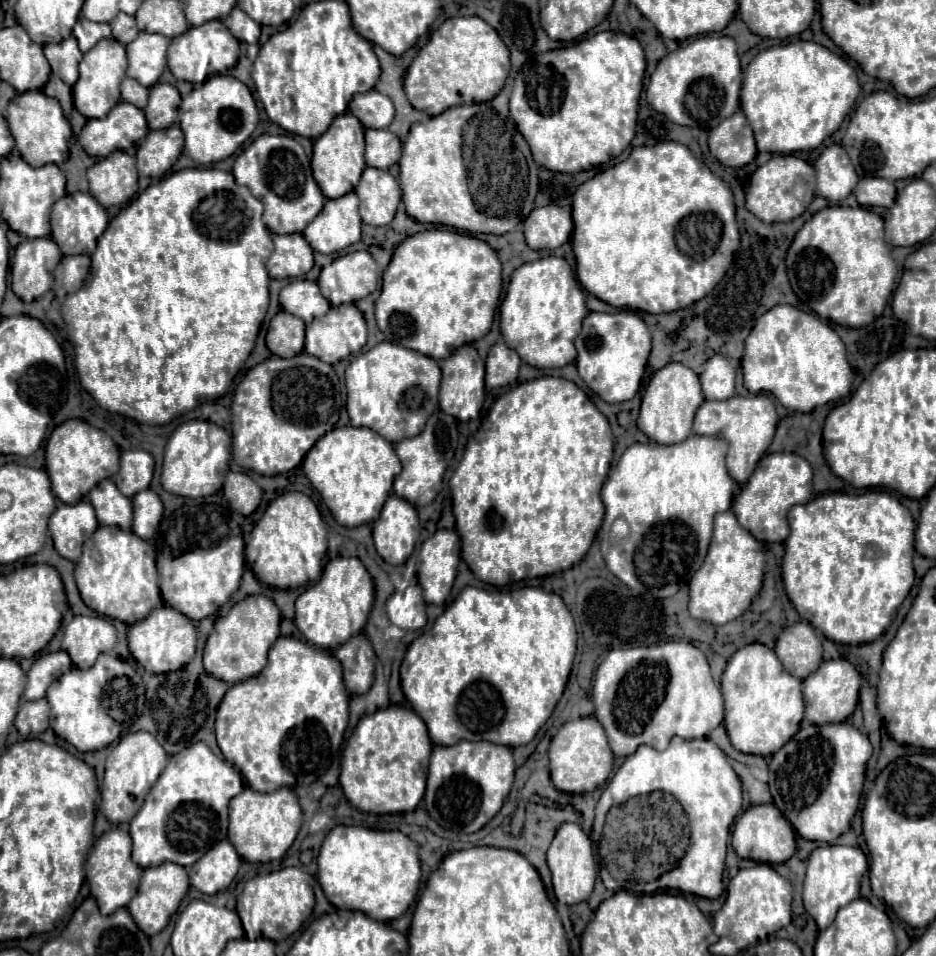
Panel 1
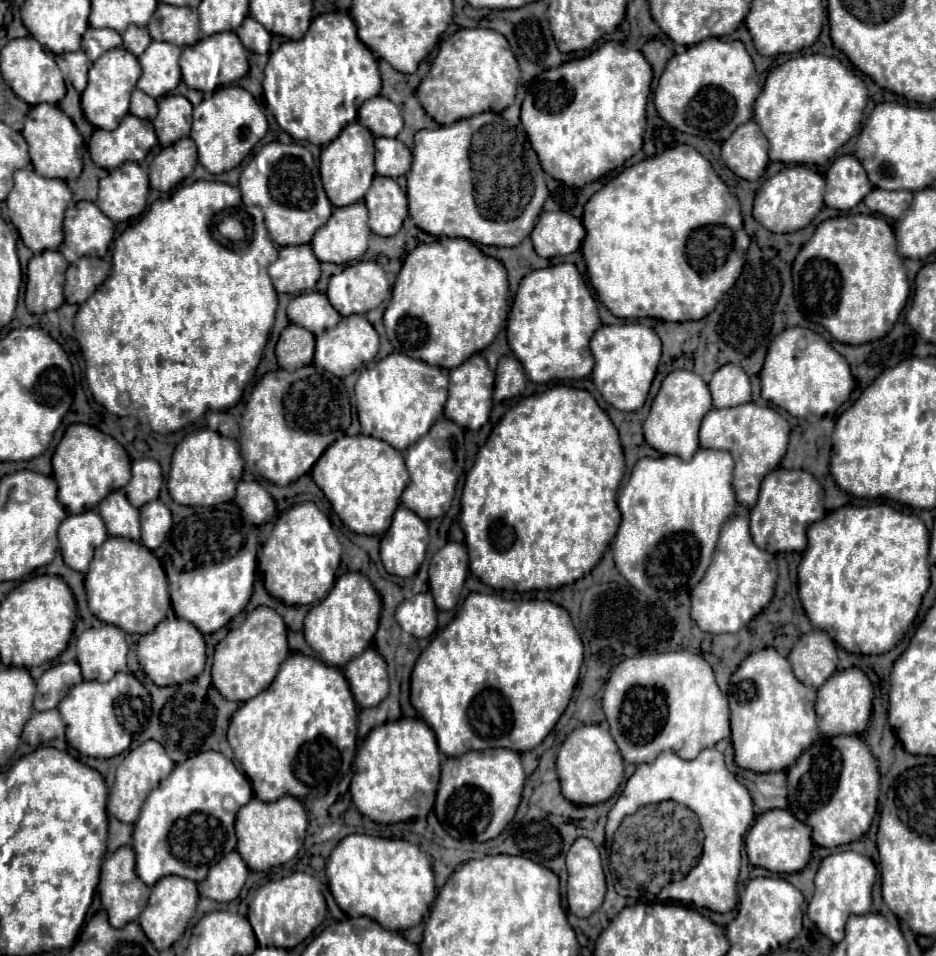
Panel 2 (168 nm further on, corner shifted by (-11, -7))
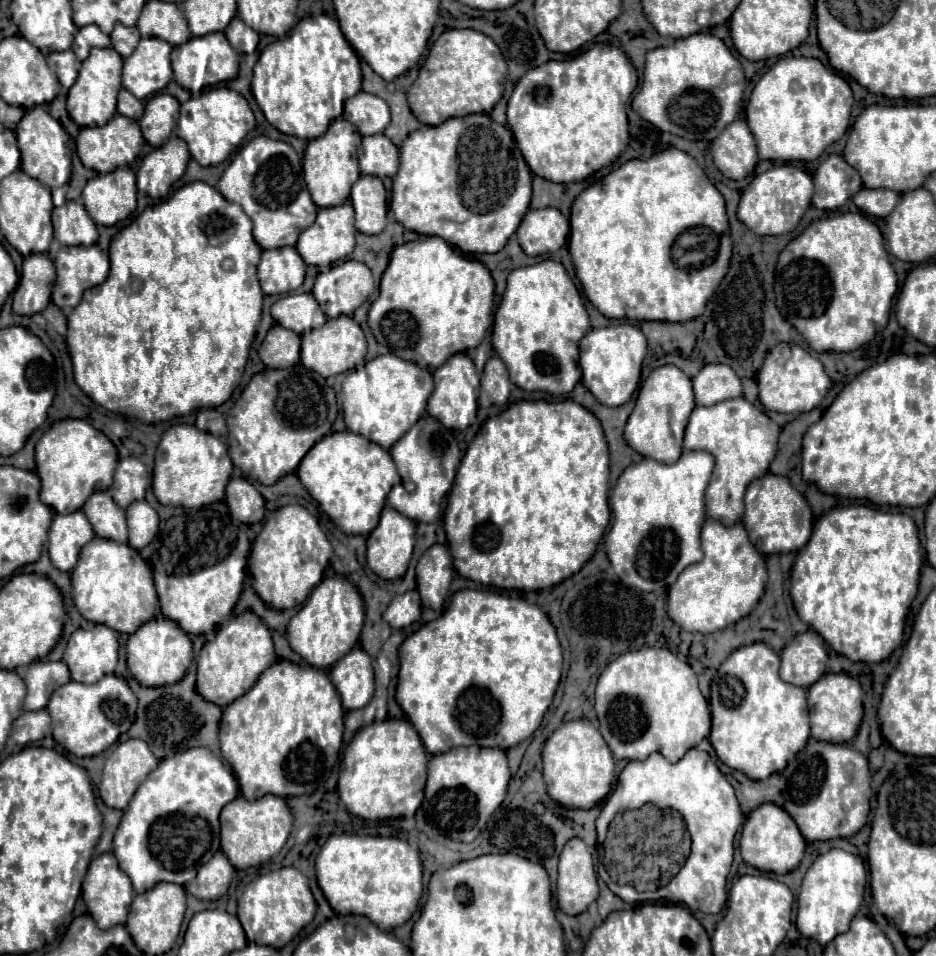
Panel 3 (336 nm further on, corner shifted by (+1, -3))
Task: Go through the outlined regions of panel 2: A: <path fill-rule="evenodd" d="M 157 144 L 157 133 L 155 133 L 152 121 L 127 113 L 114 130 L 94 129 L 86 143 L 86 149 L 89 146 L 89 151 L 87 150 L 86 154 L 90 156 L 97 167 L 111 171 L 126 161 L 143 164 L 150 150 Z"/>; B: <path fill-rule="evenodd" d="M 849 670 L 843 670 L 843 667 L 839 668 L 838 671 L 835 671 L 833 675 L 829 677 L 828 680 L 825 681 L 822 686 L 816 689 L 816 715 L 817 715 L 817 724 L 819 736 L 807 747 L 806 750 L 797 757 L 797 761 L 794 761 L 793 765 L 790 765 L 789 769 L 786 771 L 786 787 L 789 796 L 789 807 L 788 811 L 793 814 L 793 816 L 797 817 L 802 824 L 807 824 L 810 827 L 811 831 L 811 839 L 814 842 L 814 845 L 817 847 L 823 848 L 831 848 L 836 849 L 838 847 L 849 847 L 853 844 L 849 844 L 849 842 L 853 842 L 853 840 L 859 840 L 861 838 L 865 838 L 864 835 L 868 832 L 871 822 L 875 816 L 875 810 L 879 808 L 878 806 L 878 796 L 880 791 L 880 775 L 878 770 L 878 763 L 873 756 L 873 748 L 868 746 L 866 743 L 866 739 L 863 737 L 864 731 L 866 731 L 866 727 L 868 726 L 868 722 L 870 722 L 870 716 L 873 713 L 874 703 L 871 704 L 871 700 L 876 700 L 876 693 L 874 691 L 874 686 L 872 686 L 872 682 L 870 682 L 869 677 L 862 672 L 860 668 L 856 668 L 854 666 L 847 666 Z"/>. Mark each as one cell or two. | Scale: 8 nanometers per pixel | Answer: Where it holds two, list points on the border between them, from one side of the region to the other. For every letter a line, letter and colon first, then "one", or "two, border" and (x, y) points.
A: one
B: two, border (819, 735), (830, 736), (850, 733), (862, 735)

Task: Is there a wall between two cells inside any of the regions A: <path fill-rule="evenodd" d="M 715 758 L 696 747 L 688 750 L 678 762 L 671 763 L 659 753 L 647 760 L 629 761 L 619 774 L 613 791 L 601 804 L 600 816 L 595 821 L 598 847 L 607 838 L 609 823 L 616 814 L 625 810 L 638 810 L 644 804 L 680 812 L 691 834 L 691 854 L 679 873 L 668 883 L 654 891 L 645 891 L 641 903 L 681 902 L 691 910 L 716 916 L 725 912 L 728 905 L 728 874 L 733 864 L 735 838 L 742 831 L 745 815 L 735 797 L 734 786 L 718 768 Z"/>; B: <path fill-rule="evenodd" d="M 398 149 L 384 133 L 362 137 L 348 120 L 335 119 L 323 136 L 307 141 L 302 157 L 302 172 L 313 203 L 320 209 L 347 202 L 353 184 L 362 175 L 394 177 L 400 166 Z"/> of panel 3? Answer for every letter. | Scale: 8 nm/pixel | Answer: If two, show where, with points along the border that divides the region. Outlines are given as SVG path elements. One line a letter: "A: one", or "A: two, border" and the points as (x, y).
A: one
B: two, border (362, 137), (361, 144), (357, 150), (358, 167), (361, 175)

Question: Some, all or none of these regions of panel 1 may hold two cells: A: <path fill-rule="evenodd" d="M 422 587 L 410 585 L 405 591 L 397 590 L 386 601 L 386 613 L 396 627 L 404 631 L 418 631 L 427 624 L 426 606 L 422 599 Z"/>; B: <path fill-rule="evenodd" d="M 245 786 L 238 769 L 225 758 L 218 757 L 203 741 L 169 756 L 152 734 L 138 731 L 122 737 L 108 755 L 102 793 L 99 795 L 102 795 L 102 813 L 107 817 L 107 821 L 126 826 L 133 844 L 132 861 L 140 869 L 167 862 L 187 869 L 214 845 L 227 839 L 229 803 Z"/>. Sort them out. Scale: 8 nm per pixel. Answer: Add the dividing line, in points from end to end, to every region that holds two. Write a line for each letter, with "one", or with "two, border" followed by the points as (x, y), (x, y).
A: one
B: two, border (169, 756), (157, 779), (145, 794), (141, 806), (127, 822), (127, 825)

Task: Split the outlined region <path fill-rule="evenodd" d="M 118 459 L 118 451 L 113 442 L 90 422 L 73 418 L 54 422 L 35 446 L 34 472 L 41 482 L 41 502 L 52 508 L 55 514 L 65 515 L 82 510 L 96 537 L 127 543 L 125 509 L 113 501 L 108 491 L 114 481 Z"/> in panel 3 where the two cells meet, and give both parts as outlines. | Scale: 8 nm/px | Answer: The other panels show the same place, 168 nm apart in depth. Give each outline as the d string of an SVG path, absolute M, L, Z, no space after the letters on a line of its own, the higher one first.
M66 418L58 420L35 446L35 473L41 482L39 498L55 514L82 510L93 493L108 490L114 481L118 451L113 442L86 420Z
M108 490L95 492L82 507L96 537L127 543L127 524L125 509L113 501Z

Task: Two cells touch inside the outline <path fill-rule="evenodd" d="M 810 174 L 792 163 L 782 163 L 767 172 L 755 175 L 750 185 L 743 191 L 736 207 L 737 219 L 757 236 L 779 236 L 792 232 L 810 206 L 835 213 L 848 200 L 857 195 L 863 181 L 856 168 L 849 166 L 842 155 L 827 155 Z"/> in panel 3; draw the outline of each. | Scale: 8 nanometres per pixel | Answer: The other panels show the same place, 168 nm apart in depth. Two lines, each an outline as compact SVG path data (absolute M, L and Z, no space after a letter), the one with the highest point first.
M827 155L812 173L814 193L812 206L835 213L857 195L863 181L856 168L849 166L842 155Z
M782 163L755 175L736 207L737 219L757 236L779 236L792 232L810 206L814 193L812 175L792 163Z

